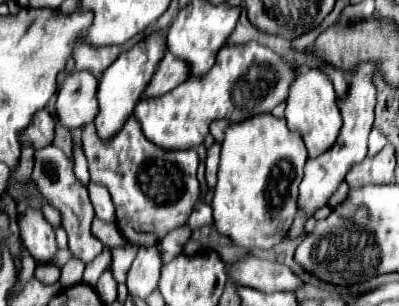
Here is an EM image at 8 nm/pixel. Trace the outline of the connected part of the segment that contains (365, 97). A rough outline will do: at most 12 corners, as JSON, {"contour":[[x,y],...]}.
{"contour":[[375,65],[353,69],[337,99],[343,127],[309,157],[299,209],[309,217],[367,157]]}

